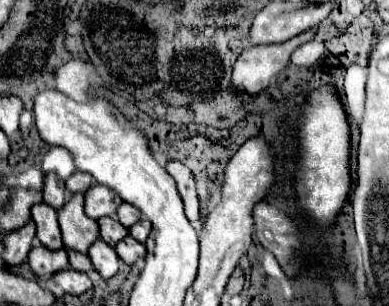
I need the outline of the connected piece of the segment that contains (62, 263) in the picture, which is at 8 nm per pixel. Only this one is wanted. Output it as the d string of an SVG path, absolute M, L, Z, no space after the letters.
M34 243L32 251L28 253L28 265L36 277L46 279L46 277L52 277L56 271L60 271L68 265L68 255L64 249L50 251L44 245Z

